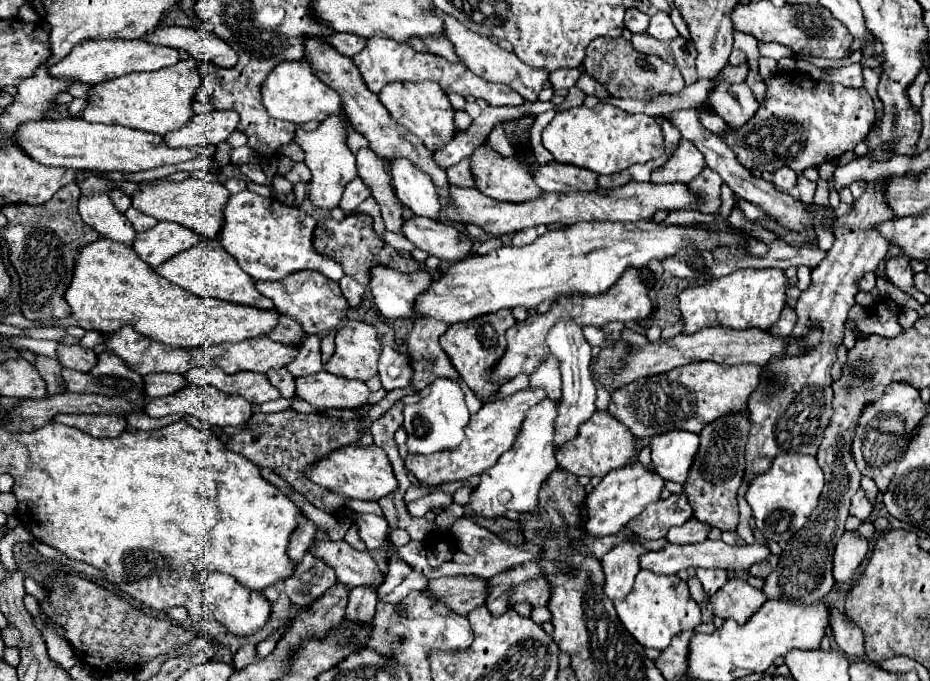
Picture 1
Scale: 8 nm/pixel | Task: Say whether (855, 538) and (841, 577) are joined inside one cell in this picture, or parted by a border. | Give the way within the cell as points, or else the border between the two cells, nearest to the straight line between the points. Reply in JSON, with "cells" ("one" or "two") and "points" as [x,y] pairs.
{"cells":"one","points":[[850,558]]}

